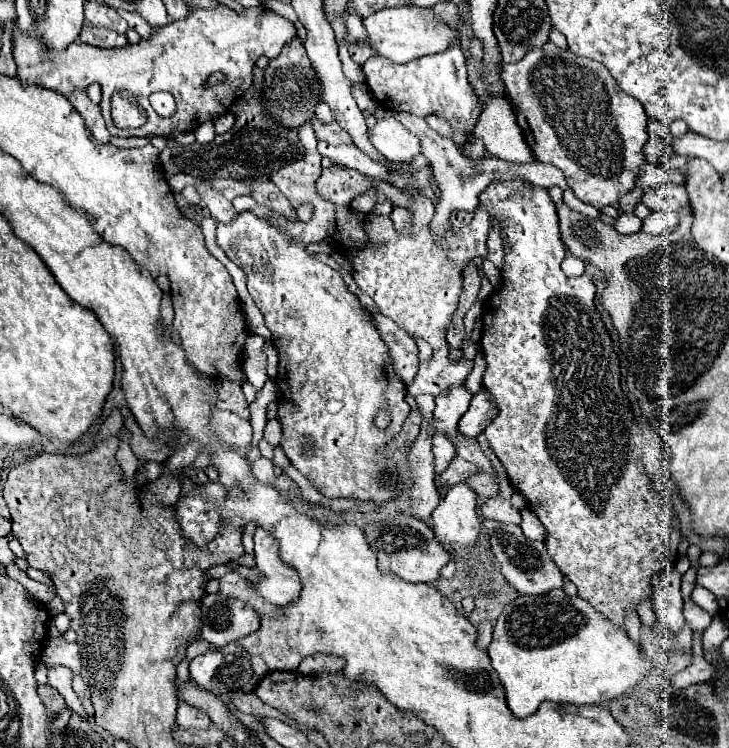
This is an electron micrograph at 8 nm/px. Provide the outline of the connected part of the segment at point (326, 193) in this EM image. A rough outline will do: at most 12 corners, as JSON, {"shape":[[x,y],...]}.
{"shape":[[336,165],[322,169],[316,191],[348,205],[376,179]]}

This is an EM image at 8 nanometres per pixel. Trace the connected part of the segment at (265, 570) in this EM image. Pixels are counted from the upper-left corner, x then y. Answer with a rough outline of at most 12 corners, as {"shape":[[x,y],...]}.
{"shape":[[254,533],[252,589],[272,605],[300,593],[296,571],[278,557],[270,533]]}

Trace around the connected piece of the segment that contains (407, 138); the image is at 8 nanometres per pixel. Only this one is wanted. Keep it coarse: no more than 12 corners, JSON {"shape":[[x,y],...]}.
{"shape":[[394,113],[370,131],[370,143],[390,161],[408,163],[420,141]]}

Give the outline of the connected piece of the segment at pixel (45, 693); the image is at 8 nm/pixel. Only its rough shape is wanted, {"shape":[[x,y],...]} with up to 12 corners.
{"shape":[[38,687],[38,695],[44,701],[50,717],[56,715],[64,705],[58,691]]}

